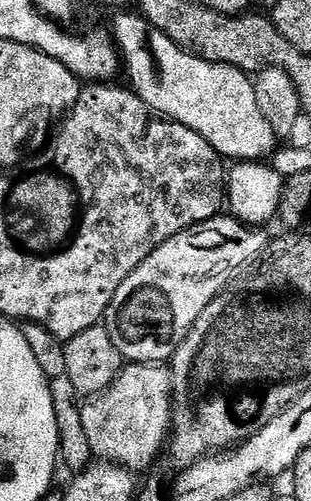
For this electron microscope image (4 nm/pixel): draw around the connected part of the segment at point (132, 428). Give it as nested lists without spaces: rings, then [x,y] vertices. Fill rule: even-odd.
[[[130,363],[123,366],[116,381],[106,391],[87,398],[81,404],[84,433],[88,433],[88,443],[93,458],[125,467],[131,473],[146,471],[154,463],[154,458],[167,446],[172,435],[172,371],[169,366],[153,363]]]

